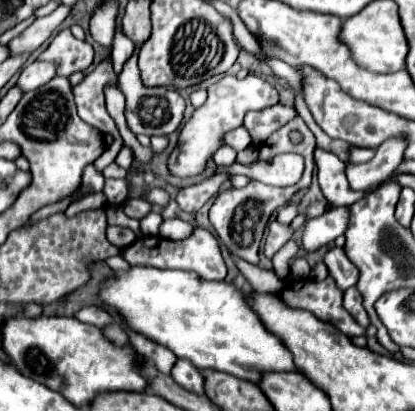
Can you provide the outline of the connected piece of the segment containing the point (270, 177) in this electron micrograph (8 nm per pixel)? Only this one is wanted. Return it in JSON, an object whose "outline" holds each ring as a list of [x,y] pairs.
{"outline":[[[283,153],[283,155],[275,155],[271,161],[265,161],[265,163],[251,163],[251,165],[233,163],[231,166],[218,166],[215,174],[247,175],[269,185],[287,187],[301,179],[303,167],[305,163],[301,155]]]}

